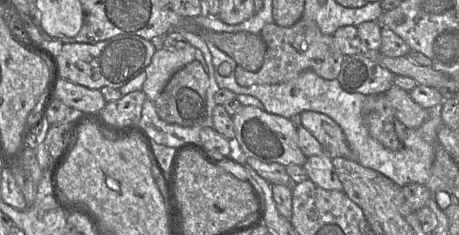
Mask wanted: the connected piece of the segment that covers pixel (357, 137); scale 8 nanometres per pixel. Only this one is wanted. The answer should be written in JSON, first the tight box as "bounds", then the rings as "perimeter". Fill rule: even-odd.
{"bounds":[206,40,443,187],"perimeter":[[[206,40],[206,44],[212,55],[214,75],[220,89],[228,89],[236,95],[253,96],[263,104],[266,112],[285,118],[291,118],[304,111],[323,113],[332,118],[341,127],[346,141],[353,152],[354,161],[383,174],[400,187],[404,187],[409,183],[427,185],[435,158],[437,132],[440,126],[443,125],[439,108],[429,110],[429,118],[420,127],[407,127],[402,147],[397,151],[391,151],[370,135],[362,120],[361,111],[366,95],[347,92],[341,87],[337,79],[326,80],[312,70],[303,71],[297,77],[280,84],[243,87],[235,79],[235,69],[238,64],[230,56],[219,50],[211,41]],[[223,62],[228,62],[231,66],[231,73],[226,77],[221,76],[218,70]]]}

